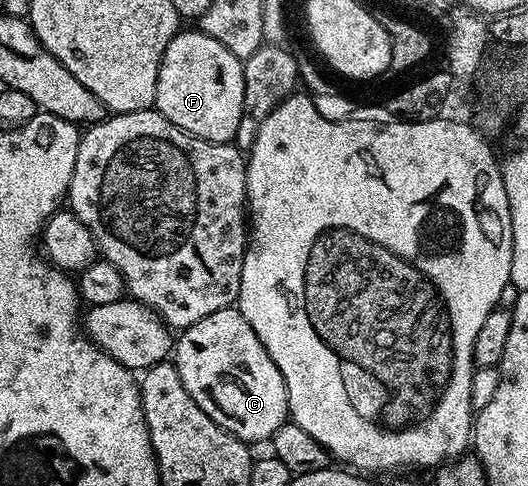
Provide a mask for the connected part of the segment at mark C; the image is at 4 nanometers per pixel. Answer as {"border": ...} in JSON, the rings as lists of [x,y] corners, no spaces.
{"border":[[[237,308],[212,311],[200,323],[181,330],[172,350],[172,364],[178,369],[184,391],[196,399],[200,411],[240,440],[269,442],[274,432],[287,424],[290,408],[284,375]]]}

